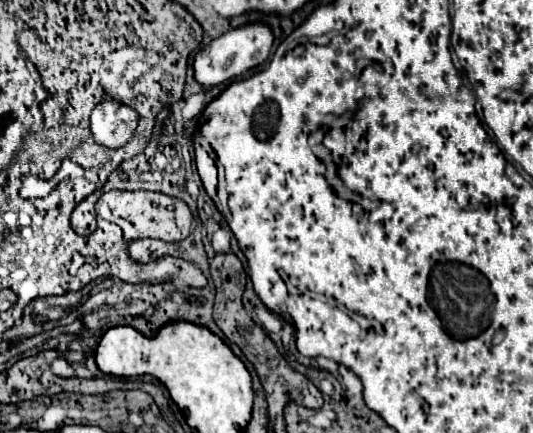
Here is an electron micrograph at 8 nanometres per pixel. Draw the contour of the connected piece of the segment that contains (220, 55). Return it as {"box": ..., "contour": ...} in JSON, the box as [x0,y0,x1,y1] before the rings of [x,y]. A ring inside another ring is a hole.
{"box":[194,23,274,87],"contour":[[[252,23],[252,25],[246,25],[246,27],[232,29],[232,31],[224,33],[222,37],[212,39],[206,47],[202,47],[196,53],[196,57],[194,57],[194,79],[202,87],[222,85],[226,81],[246,73],[248,69],[254,69],[254,67],[262,65],[270,55],[272,41],[274,41],[272,31],[262,23]]]}

